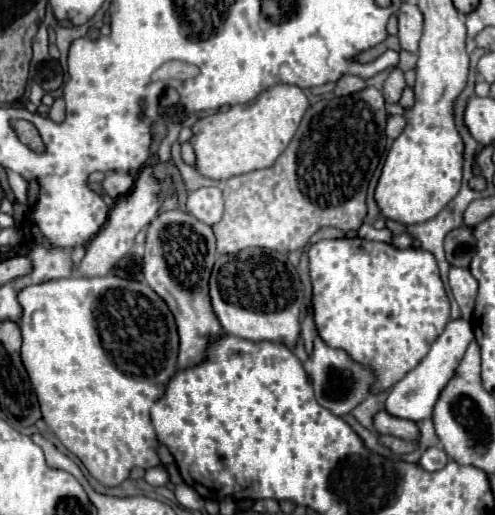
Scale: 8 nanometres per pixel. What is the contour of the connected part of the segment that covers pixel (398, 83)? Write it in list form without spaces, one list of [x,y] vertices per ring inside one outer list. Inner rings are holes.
[[[394,68],[394,70],[390,72],[390,76],[386,78],[384,90],[382,90],[386,102],[398,102],[400,96],[402,96],[404,86],[406,86],[406,84],[404,84],[404,72],[402,72],[400,68]]]

